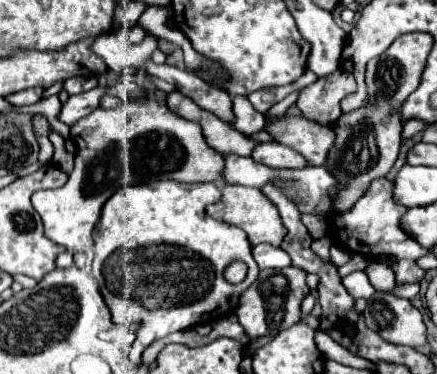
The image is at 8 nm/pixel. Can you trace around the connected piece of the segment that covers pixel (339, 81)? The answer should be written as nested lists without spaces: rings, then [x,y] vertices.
[[[339,69],[329,77],[321,77],[299,93],[297,107],[305,119],[319,125],[335,125],[341,117],[341,99],[355,93],[357,83],[351,73]]]

